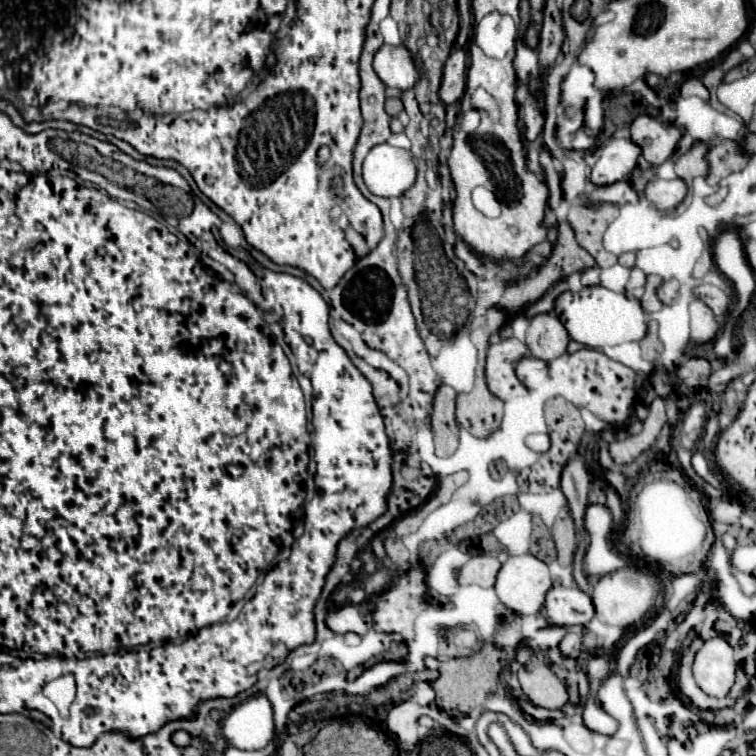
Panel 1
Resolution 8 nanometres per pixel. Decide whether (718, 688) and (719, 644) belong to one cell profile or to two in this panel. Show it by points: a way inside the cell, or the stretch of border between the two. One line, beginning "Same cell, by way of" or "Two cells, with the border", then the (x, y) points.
Same cell, by way of (714, 666)

